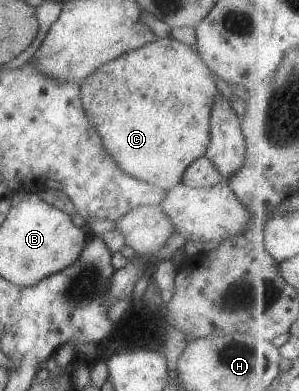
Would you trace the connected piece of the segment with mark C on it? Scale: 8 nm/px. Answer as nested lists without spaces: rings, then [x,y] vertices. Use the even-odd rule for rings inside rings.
[[[156,38],[150,43],[145,43],[136,49],[127,51],[112,61],[107,61],[99,65],[92,73],[88,74],[81,82],[79,82],[79,94],[82,109],[90,122],[90,125],[99,135],[102,147],[106,149],[106,153],[110,153],[110,157],[118,163],[118,167],[134,179],[149,183],[150,185],[159,187],[165,191],[174,187],[181,182],[182,174],[187,165],[196,158],[205,155],[207,145],[209,144],[209,113],[214,98],[217,96],[216,87],[212,82],[211,71],[206,67],[202,58],[195,50],[174,38]]]

